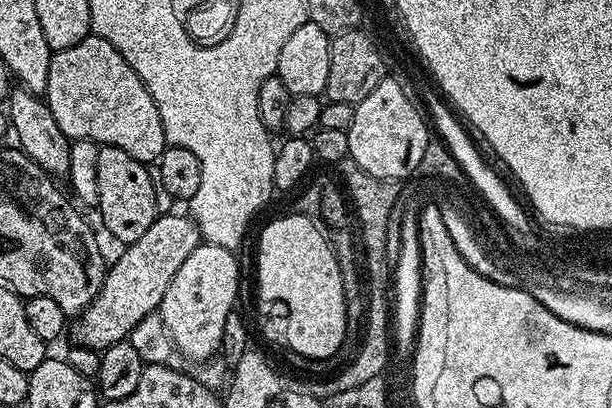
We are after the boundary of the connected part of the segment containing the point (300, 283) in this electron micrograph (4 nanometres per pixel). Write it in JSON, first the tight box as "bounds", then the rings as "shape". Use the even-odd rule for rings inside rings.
{"bounds":[257,213,348,359],"shape":[[[292,213],[284,219],[275,219],[260,233],[257,291],[279,295],[291,303],[291,343],[295,343],[297,353],[304,354],[308,359],[330,359],[344,350],[348,303],[342,289],[341,269],[328,243],[328,236],[314,227],[304,215]]]}

